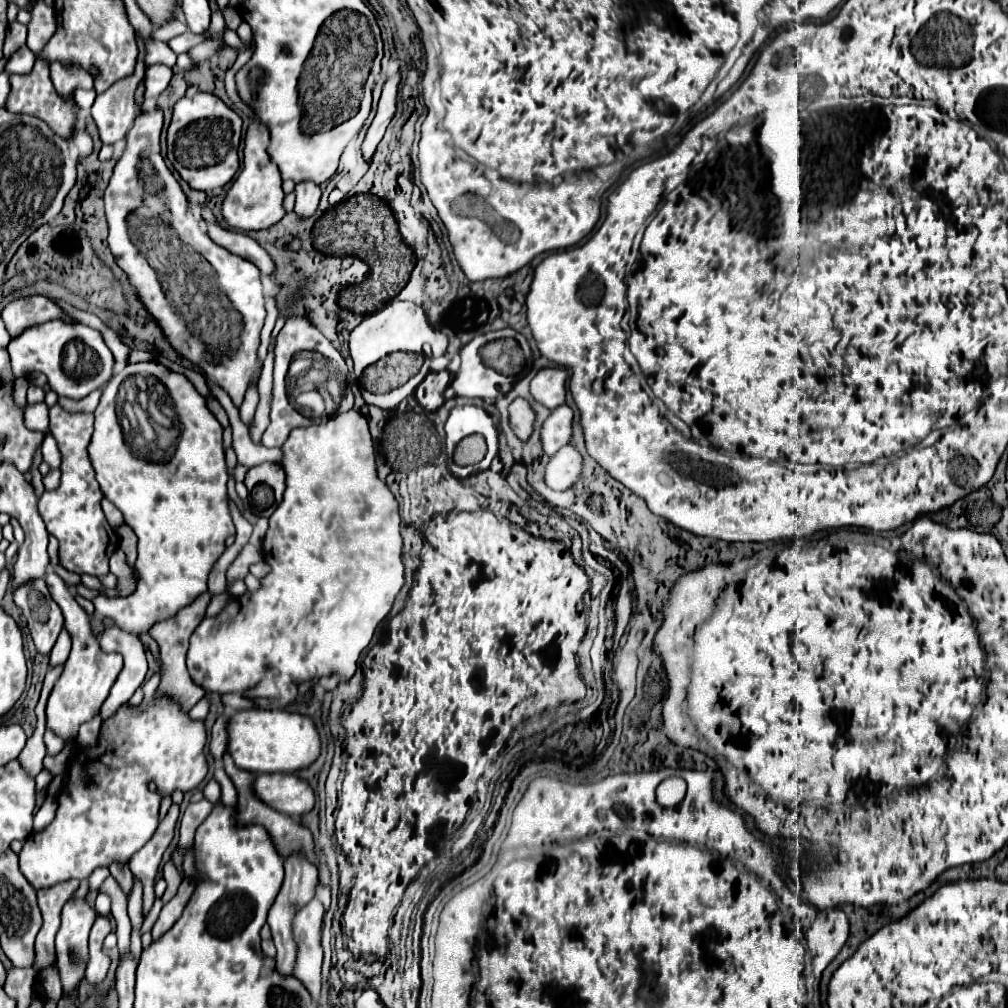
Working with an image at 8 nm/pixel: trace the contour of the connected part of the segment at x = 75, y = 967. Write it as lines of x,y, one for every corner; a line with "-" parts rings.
85,899
65,903
61,911
61,927
57,931
57,967
65,991
83,979
87,965
87,937
97,913
87,905

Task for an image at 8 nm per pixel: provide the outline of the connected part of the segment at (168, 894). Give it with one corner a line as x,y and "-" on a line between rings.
167,861
163,865
163,875
165,875
165,881
167,881
167,889
165,889
165,893
163,893
161,899
167,903
177,893
179,885
183,881
183,873
181,873
181,869
173,861

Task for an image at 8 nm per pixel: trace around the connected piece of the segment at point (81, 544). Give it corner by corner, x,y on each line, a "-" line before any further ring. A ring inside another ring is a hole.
59,403
49,409
51,433
59,443
63,455
61,461
61,485
49,495
41,495
39,509
47,525
49,535
59,541
59,563
71,573
101,577
109,573
109,557
115,553
119,537
107,523
101,511
101,489
95,481
87,445
93,433
93,413
69,413

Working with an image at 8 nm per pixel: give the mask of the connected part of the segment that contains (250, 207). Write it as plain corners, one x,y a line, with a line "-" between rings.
253,115
253,121
247,129
245,137
245,159
243,159
243,169
235,183
231,185
225,201
223,201
223,217
231,227
239,227
245,231
253,229
269,229
277,221
283,219
285,209
283,209
283,179
279,167
271,161
269,153
269,129
259,121
257,115

